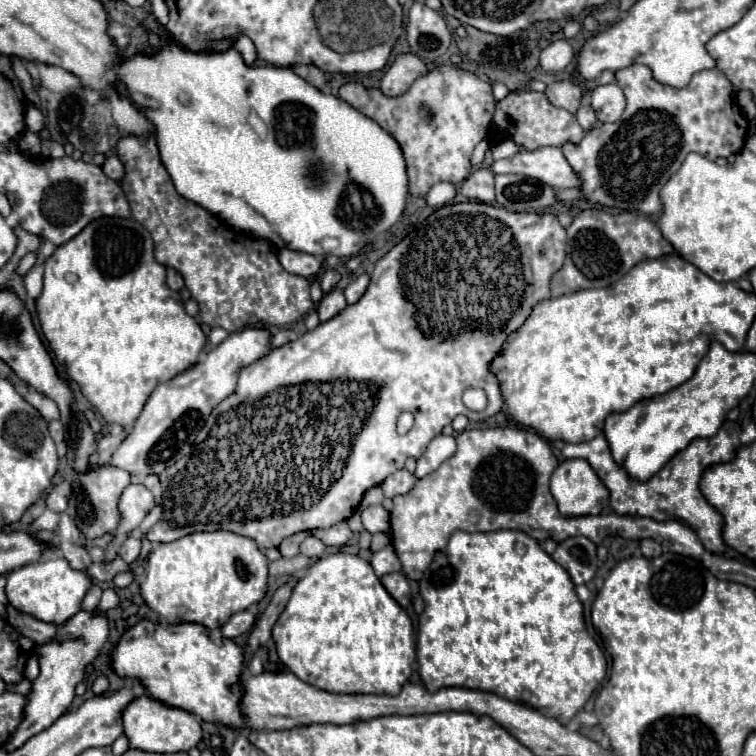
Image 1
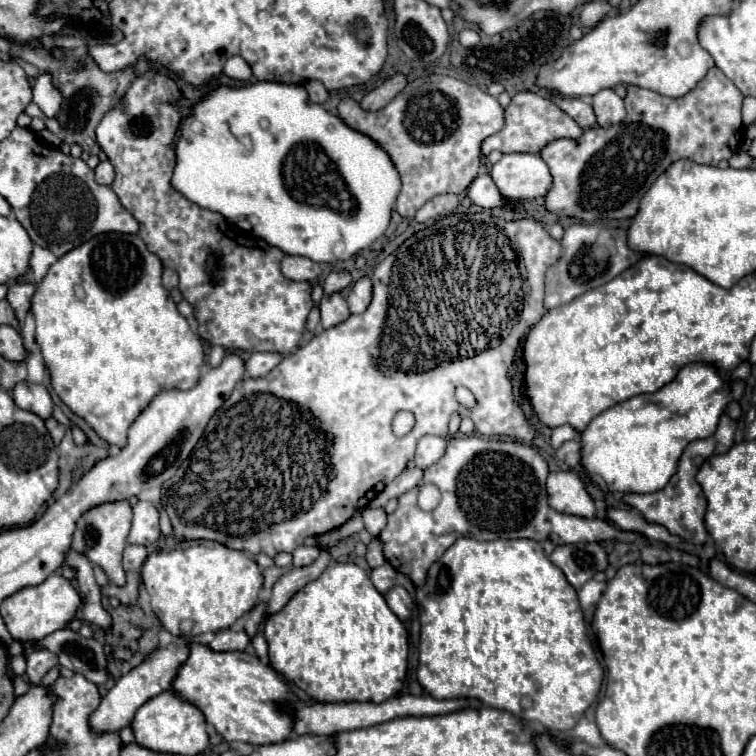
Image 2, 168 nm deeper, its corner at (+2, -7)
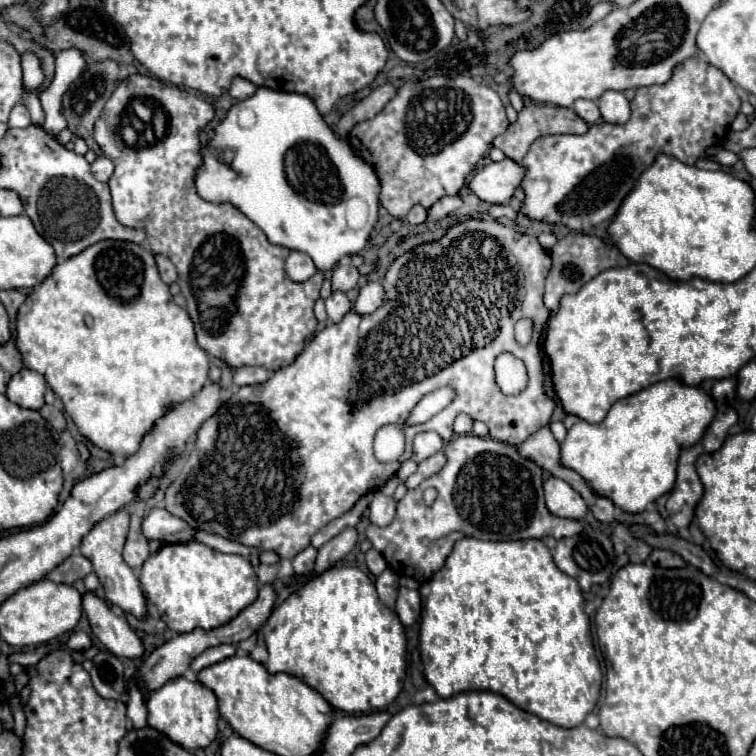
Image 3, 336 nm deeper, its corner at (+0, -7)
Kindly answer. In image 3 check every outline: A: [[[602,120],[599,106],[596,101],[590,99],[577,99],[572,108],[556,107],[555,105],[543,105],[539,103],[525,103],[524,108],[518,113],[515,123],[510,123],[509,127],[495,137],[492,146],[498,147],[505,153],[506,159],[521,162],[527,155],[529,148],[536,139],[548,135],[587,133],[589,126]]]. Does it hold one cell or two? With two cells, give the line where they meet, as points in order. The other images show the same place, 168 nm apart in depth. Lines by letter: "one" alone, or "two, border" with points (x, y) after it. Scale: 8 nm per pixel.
A: two, border (572, 108), (580, 118), (589, 125)

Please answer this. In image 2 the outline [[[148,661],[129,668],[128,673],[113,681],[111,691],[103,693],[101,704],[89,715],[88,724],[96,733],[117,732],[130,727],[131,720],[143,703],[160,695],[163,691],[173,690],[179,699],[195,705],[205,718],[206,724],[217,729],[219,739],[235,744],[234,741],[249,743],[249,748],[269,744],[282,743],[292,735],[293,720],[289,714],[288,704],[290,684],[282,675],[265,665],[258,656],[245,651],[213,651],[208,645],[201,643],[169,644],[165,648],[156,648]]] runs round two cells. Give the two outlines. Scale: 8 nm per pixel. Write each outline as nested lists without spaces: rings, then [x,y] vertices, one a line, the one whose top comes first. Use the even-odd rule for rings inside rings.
[[[169,644],[165,648],[156,648],[148,661],[144,660],[138,666],[129,668],[128,673],[113,681],[111,691],[103,693],[101,704],[89,715],[88,724],[96,733],[117,732],[130,727],[131,720],[137,709],[143,703],[160,695],[163,691],[170,691],[173,678],[176,678],[179,666],[188,659],[187,644]]]
[[[186,643],[188,648],[188,659],[184,661],[173,678],[173,693],[186,703],[195,705],[205,718],[206,724],[217,729],[219,739],[235,744],[234,741],[249,743],[249,748],[269,744],[282,743],[292,735],[293,720],[289,714],[288,704],[290,684],[282,675],[265,665],[258,656],[250,655],[245,651],[213,651],[208,645],[201,643]]]

